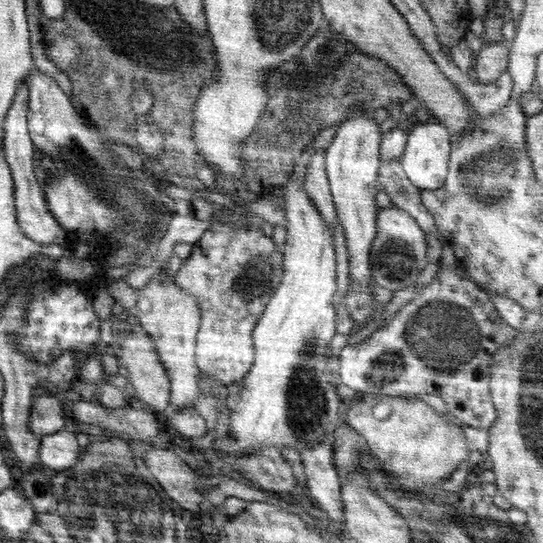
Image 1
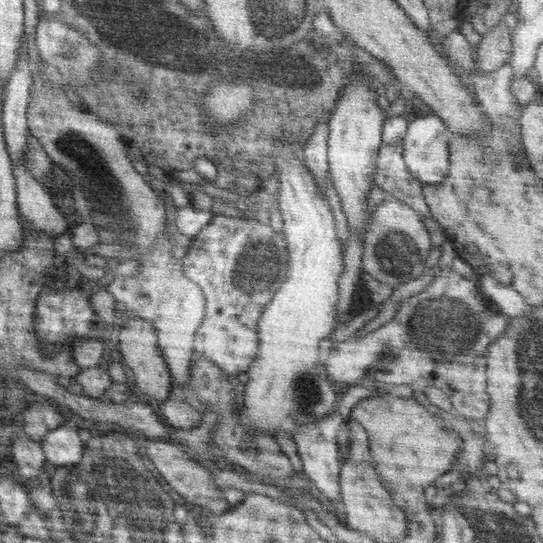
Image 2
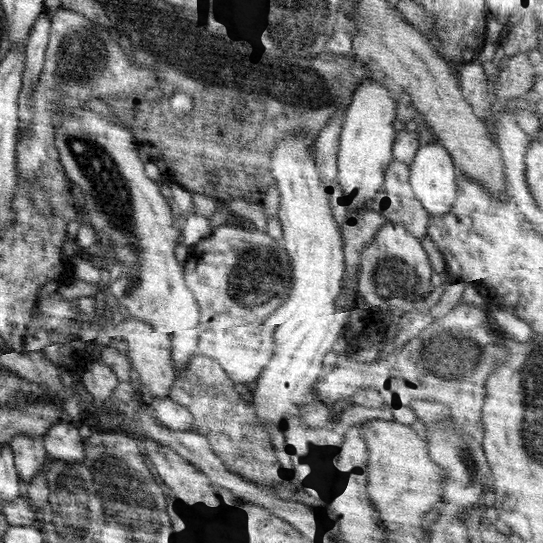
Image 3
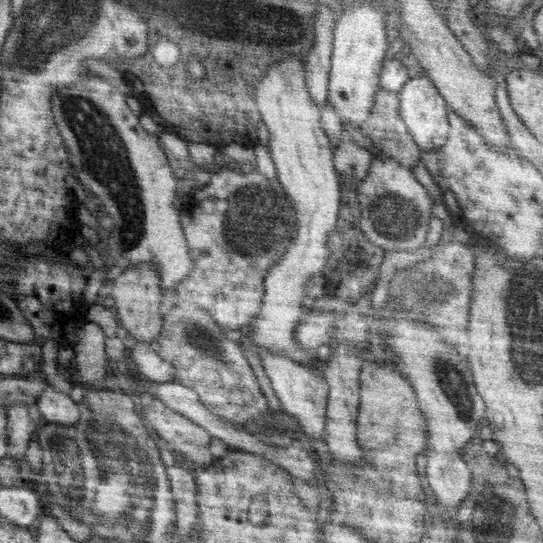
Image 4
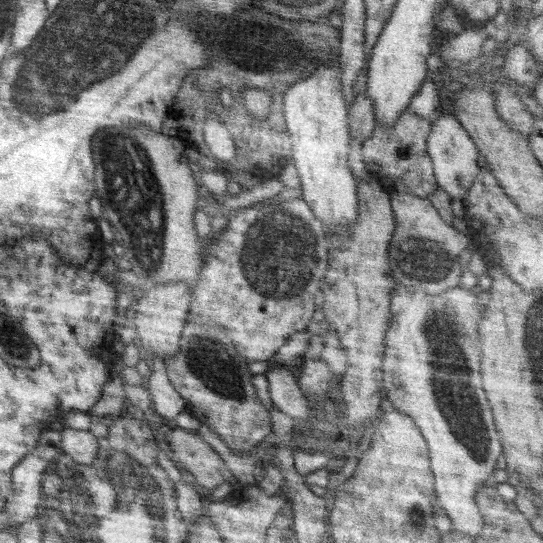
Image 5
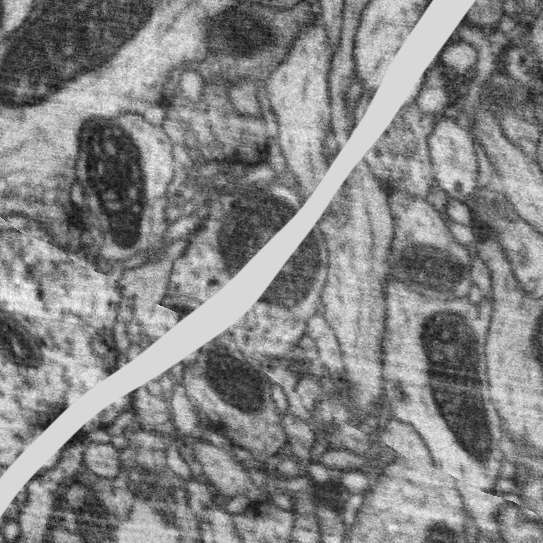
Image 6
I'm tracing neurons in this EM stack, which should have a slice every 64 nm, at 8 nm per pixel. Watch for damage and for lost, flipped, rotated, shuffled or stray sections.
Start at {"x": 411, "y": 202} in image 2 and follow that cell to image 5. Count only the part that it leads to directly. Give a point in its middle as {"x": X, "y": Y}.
{"x": 398, "y": 157}

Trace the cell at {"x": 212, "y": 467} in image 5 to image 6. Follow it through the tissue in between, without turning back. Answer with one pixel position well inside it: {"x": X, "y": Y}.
{"x": 226, "y": 474}

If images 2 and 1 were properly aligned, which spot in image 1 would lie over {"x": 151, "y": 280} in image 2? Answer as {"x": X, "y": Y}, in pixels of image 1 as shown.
{"x": 151, "y": 286}

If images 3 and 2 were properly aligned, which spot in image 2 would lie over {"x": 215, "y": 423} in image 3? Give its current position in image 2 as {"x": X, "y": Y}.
{"x": 214, "y": 416}

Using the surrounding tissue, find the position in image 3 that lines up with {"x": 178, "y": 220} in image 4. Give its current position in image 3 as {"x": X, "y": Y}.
{"x": 182, "y": 271}

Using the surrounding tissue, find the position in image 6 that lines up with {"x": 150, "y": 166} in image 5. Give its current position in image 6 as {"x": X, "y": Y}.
{"x": 131, "y": 153}

